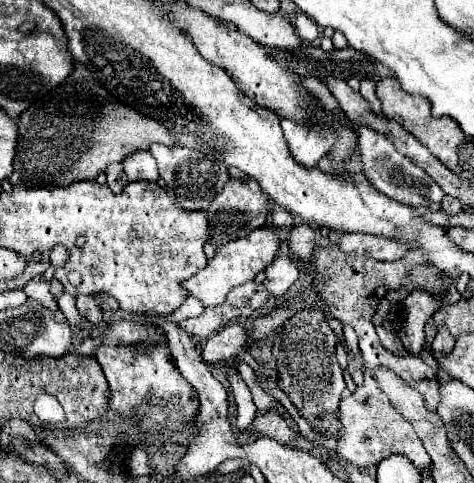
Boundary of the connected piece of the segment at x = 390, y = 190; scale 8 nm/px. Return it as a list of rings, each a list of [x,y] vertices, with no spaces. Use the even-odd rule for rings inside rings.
[[[358,126],[358,144],[368,182],[384,196],[410,206],[428,206],[430,202],[442,202],[446,192],[408,156],[400,154],[386,134],[374,132],[370,126]]]

